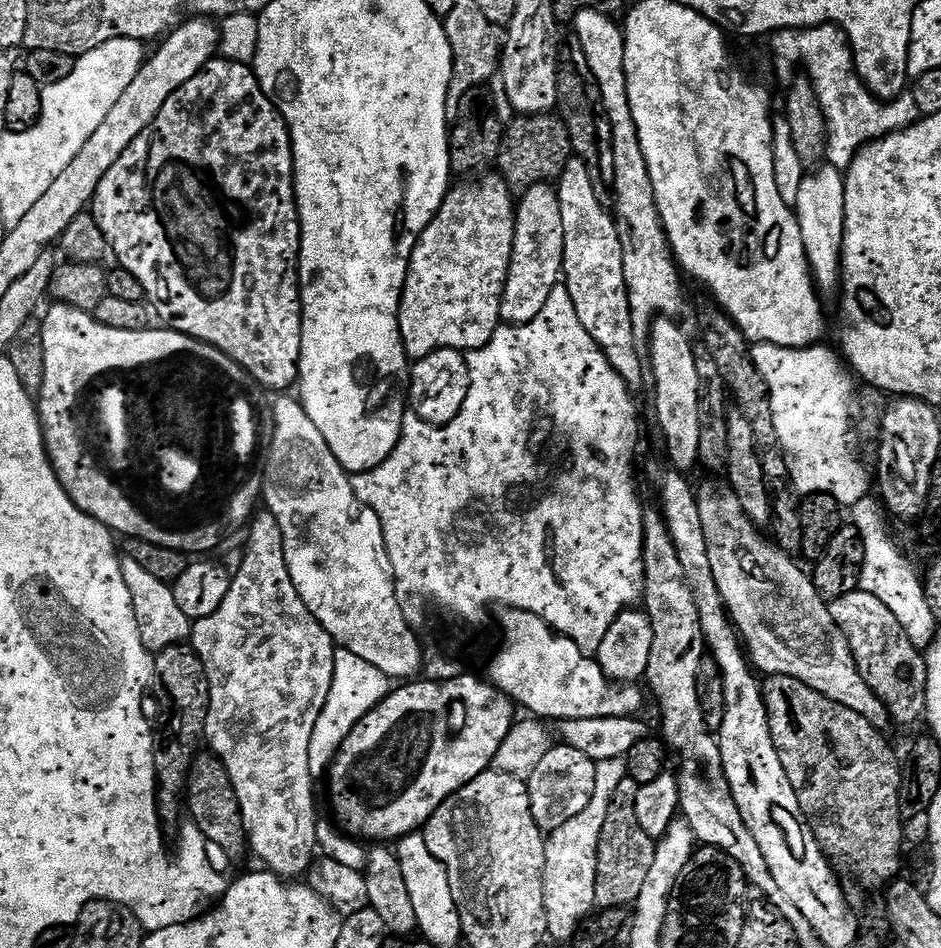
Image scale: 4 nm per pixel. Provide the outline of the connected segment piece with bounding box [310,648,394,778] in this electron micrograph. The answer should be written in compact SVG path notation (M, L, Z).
M336 649L334 682L330 682L326 706L322 706L322 714L314 726L314 738L310 738L310 770L313 777L327 777L328 769L335 762L342 742L346 742L350 730L354 730L354 726L358 726L358 722L366 718L370 710L377 708L393 688L393 681L386 674L382 674L378 666L370 666L370 662L358 658L358 654L350 654L350 650Z

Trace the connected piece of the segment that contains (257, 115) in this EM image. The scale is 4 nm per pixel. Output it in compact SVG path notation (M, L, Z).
M213 58L208 63L207 68L203 69L194 78L190 78L190 82L186 82L186 86L178 86L178 90L174 90L174 94L170 94L170 98L166 98L166 106L162 106L162 110L158 110L158 118L154 118L154 122L150 122L150 126L146 126L146 130L142 130L142 134L138 134L138 138L134 138L134 142L130 142L130 146L126 146L122 158L118 158L118 162L114 162L114 166L110 166L110 170L106 170L102 182L98 182L98 190L92 199L90 211L95 216L98 226L102 226L102 234L106 234L106 242L108 243L111 255L113 257L116 255L115 263L119 267L130 270L130 274L134 274L134 278L138 278L138 282L142 282L142 290L145 297L150 301L155 315L159 319L161 316L164 319L161 321L167 327L171 328L174 332L193 336L195 340L201 340L204 344L214 345L220 352L225 352L230 359L237 360L244 367L245 373L249 377L252 375L264 388L273 388L274 391L280 392L283 388L290 387L291 384L293 387L299 381L300 351L302 350L302 318L300 317L300 215L296 209L296 181L292 175L292 135L288 133L288 123L282 118L280 111L276 109L275 102L262 90L255 71L249 65L240 64L237 60L227 58Z

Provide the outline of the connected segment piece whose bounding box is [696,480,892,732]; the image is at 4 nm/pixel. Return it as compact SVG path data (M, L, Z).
M704 480L698 484L696 488L696 501L698 502L698 514L702 517L702 534L706 534L706 550L710 554L710 570L714 570L714 582L718 586L718 590L724 599L724 606L728 609L729 617L746 649L749 661L752 666L764 676L786 676L798 679L806 686L810 686L816 693L822 694L831 701L838 702L839 705L847 706L855 713L861 714L862 718L866 718L868 722L880 731L887 731L888 726L892 724L891 716L888 708L868 687L865 680L861 676L861 672L857 670L854 662L853 652L850 650L848 640L842 634L842 630L834 622L834 618L830 614L828 604L818 594L818 590L812 585L812 577L807 571L803 572L798 565L795 564L793 557L789 553L783 552L776 547L775 543L761 529L750 522L750 518L742 510L742 502L738 502L738 498L733 494L732 489L727 483L716 480Z

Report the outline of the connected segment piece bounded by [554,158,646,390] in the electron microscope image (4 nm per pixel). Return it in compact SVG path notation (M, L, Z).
M570 159L554 184L558 207L562 210L564 235L563 287L574 302L578 322L586 326L586 334L594 338L606 354L610 366L623 378L628 387L639 390L646 384L646 364L640 361L638 341L632 325L632 307L626 290L626 274L622 270L622 242L616 229L613 213L594 194L590 170L578 159Z

